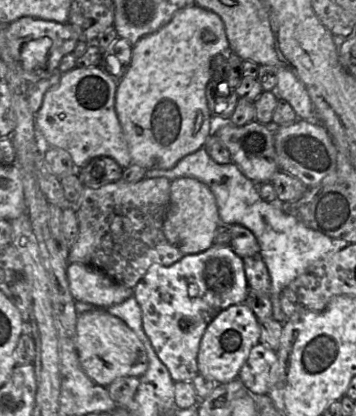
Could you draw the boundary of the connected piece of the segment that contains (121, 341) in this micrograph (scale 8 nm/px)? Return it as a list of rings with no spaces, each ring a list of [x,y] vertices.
[[[105,309],[89,310],[77,315],[76,347],[83,371],[102,387],[107,387],[120,377],[140,378],[148,369],[149,360],[142,341],[123,320]]]

